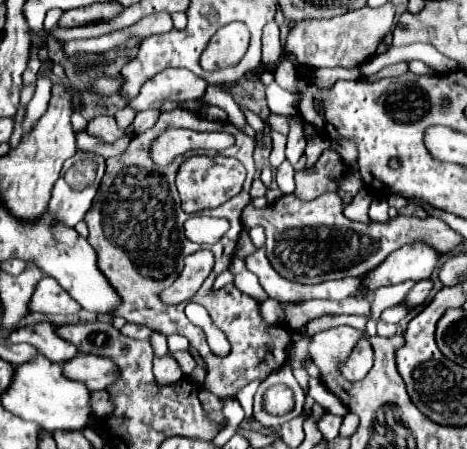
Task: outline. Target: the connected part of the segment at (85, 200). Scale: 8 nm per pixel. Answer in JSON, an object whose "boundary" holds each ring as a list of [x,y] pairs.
{"boundary":[[[94,156],[92,160],[96,160],[96,166],[98,166],[96,182],[92,186],[88,186],[84,190],[72,190],[62,176],[58,178],[58,182],[52,190],[52,200],[48,204],[48,214],[52,214],[54,220],[58,220],[66,226],[76,226],[84,218],[88,208],[92,206],[92,200],[96,196],[96,190],[100,186],[102,174],[104,174],[104,158]]]}

